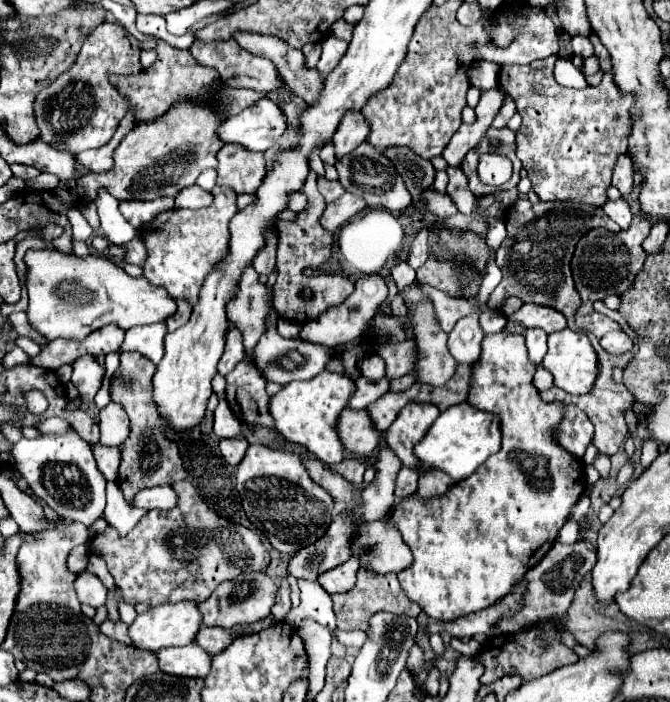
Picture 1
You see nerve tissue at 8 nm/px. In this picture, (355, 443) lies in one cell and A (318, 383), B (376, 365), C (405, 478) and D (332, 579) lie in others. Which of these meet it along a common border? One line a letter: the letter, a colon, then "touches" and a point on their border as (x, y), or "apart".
A: touches (337, 433)
B: apart
C: apart
D: apart

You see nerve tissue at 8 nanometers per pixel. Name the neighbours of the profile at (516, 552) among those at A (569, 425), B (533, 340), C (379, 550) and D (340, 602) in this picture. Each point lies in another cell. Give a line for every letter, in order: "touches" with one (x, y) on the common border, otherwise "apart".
A: touches (558, 442)
B: touches (526, 351)
C: touches (404, 541)
D: touches (406, 594)

